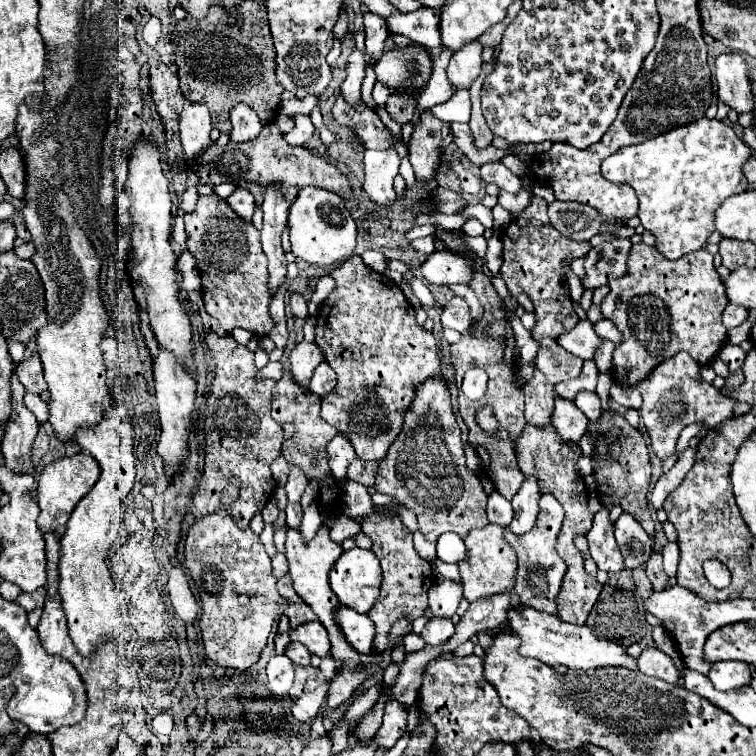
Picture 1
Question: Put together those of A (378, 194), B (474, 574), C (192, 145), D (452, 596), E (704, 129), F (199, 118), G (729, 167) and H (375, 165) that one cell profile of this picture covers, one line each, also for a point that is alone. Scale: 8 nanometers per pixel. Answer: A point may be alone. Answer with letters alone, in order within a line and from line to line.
A H
B
C F
D
E G

